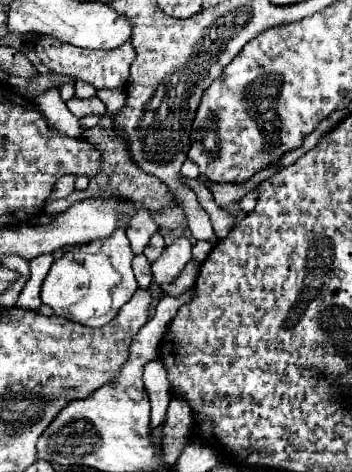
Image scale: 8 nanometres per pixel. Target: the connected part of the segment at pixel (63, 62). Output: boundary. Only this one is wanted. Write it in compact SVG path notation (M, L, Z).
M36 36L34 50L36 50L36 56L42 60L42 64L50 72L66 76L70 80L80 78L80 80L92 84L96 90L124 86L128 82L130 64L134 60L134 48L132 48L130 40L124 42L124 46L118 46L118 48L112 48L112 50L86 50L86 48L78 48L78 46L72 46L72 44L64 44L58 38L52 38L52 36Z

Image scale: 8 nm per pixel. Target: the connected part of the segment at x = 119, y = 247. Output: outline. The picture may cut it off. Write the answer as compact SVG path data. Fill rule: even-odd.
M116 230L116 234L112 234L112 238L104 242L76 246L68 250L62 258L54 260L48 276L42 282L40 298L54 310L56 316L64 316L90 328L100 328L118 314L118 310L128 302L128 298L132 298L138 288L132 272L132 258L134 252L130 250L126 232L120 230ZM106 260L112 266L112 270L108 272Z

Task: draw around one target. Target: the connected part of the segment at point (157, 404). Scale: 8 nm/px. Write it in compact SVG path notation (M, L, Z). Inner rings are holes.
M160 360L148 362L144 366L144 386L150 394L150 404L152 404L152 430L164 420L166 408L170 402L170 382L168 382L168 372L164 366L160 366Z

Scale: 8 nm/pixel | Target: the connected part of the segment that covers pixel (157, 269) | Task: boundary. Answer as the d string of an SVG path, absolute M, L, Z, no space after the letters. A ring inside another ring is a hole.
M180 236L170 246L164 248L162 256L152 264L152 274L157 284L172 283L180 276L188 260L192 258L192 244L188 238Z

